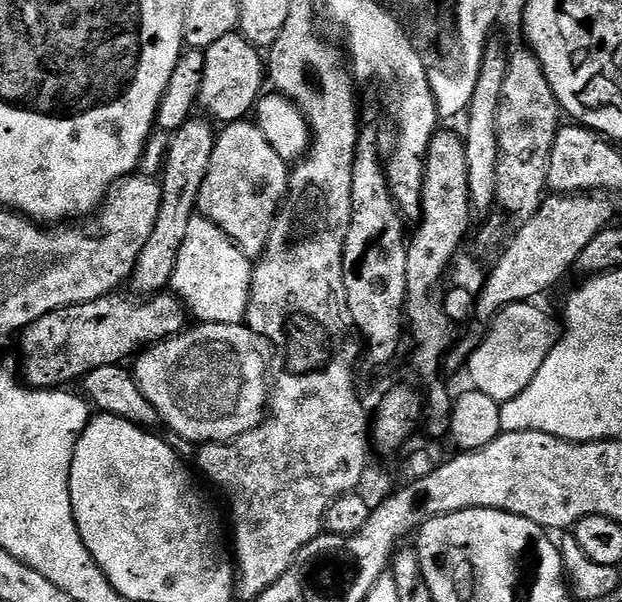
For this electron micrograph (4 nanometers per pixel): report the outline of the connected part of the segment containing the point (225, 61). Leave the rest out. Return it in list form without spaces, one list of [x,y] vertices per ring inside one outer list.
[[[239,31],[225,35],[225,39],[217,39],[217,43],[205,51],[205,75],[201,81],[198,108],[215,123],[242,121],[259,104],[264,92],[263,81],[265,85],[264,54]]]

